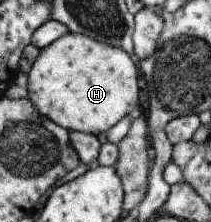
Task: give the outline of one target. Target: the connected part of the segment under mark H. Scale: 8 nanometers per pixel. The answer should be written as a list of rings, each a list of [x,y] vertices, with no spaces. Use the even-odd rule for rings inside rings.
[[[70,32],[39,49],[39,54],[27,73],[25,88],[27,89],[26,99],[37,113],[65,130],[87,135],[105,134],[105,131],[138,106],[137,69],[131,57],[119,47],[111,47],[107,43]]]

